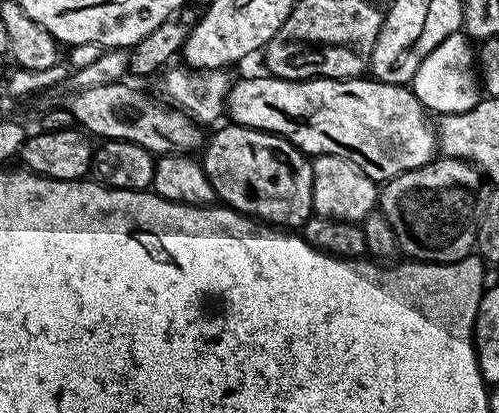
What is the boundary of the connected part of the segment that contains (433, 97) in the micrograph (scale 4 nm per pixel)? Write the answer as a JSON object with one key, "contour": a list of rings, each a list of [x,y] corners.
{"contour":[[[464,31],[443,38],[443,42],[439,42],[439,46],[435,46],[435,50],[423,58],[419,70],[413,75],[411,91],[421,107],[430,113],[466,112],[476,106],[479,99],[479,73],[475,67],[474,45]]]}

